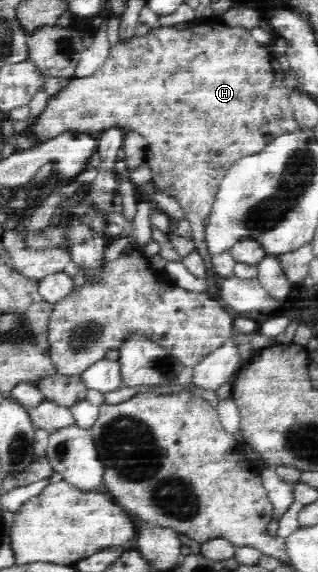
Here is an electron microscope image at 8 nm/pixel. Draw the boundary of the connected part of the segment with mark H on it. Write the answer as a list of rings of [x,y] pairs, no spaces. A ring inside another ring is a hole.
[[[202,20],[202,24],[194,22],[191,26],[183,28],[183,30],[177,30],[175,25],[170,27],[163,27],[151,30],[145,37],[137,38],[132,37],[127,42],[118,42],[115,45],[111,45],[109,50],[109,56],[107,60],[103,62],[103,66],[87,78],[75,78],[69,79],[69,82],[53,96],[49,95],[47,98],[47,104],[45,108],[41,110],[41,114],[35,118],[35,122],[28,126],[28,136],[35,142],[35,146],[43,144],[51,140],[51,138],[57,138],[61,134],[89,134],[97,136],[103,129],[108,129],[110,126],[119,125],[124,131],[137,131],[143,135],[143,138],[148,142],[148,149],[146,150],[146,161],[149,164],[152,172],[152,181],[161,189],[167,191],[167,194],[175,197],[181,208],[183,209],[185,218],[190,222],[193,229],[192,242],[195,244],[196,252],[199,253],[205,266],[207,266],[207,294],[209,298],[216,299],[219,296],[219,288],[217,286],[218,276],[213,271],[211,266],[211,255],[208,254],[208,247],[204,240],[204,232],[206,226],[203,223],[205,217],[208,216],[210,206],[214,199],[214,192],[217,190],[218,182],[222,177],[222,174],[238,159],[244,157],[245,154],[257,154],[257,150],[263,150],[265,145],[270,141],[269,138],[275,138],[280,134],[287,134],[299,131],[297,125],[293,120],[293,109],[290,105],[290,93],[282,86],[281,81],[275,77],[273,67],[271,67],[271,61],[273,57],[271,50],[265,45],[259,44],[253,36],[247,31],[247,29],[241,27],[233,27],[225,25],[218,20]]]

